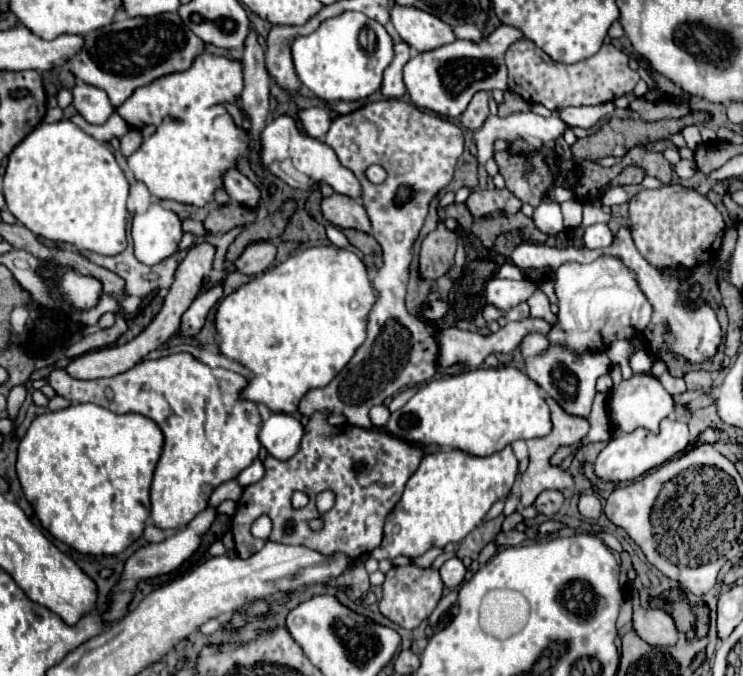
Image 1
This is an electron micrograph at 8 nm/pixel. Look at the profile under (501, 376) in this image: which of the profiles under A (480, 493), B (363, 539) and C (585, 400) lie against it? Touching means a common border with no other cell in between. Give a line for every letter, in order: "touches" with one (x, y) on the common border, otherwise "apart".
A: touches (475, 454)
B: touches (411, 442)
C: touches (534, 381)

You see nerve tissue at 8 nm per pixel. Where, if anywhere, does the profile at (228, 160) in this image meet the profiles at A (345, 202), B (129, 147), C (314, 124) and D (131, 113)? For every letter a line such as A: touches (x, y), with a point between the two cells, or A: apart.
A: apart
B: touches (136, 149)
C: apart
D: touches (170, 118)

